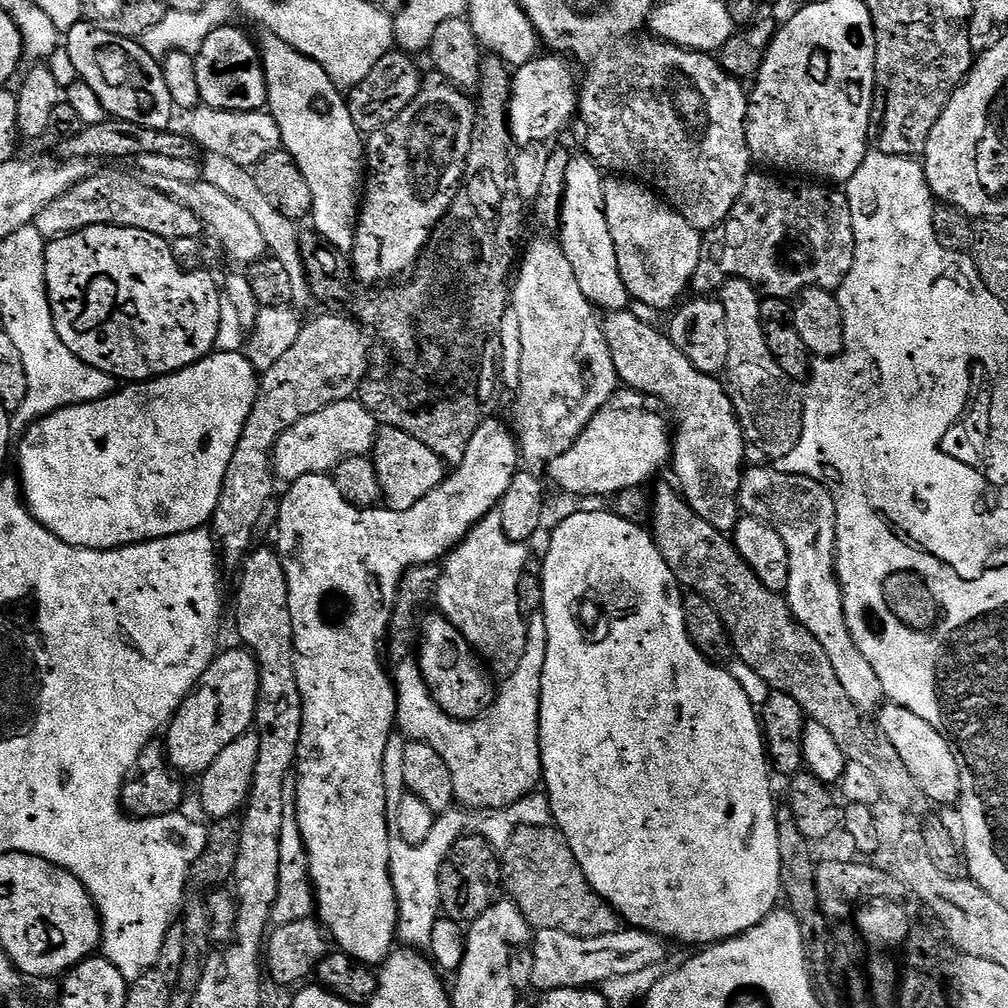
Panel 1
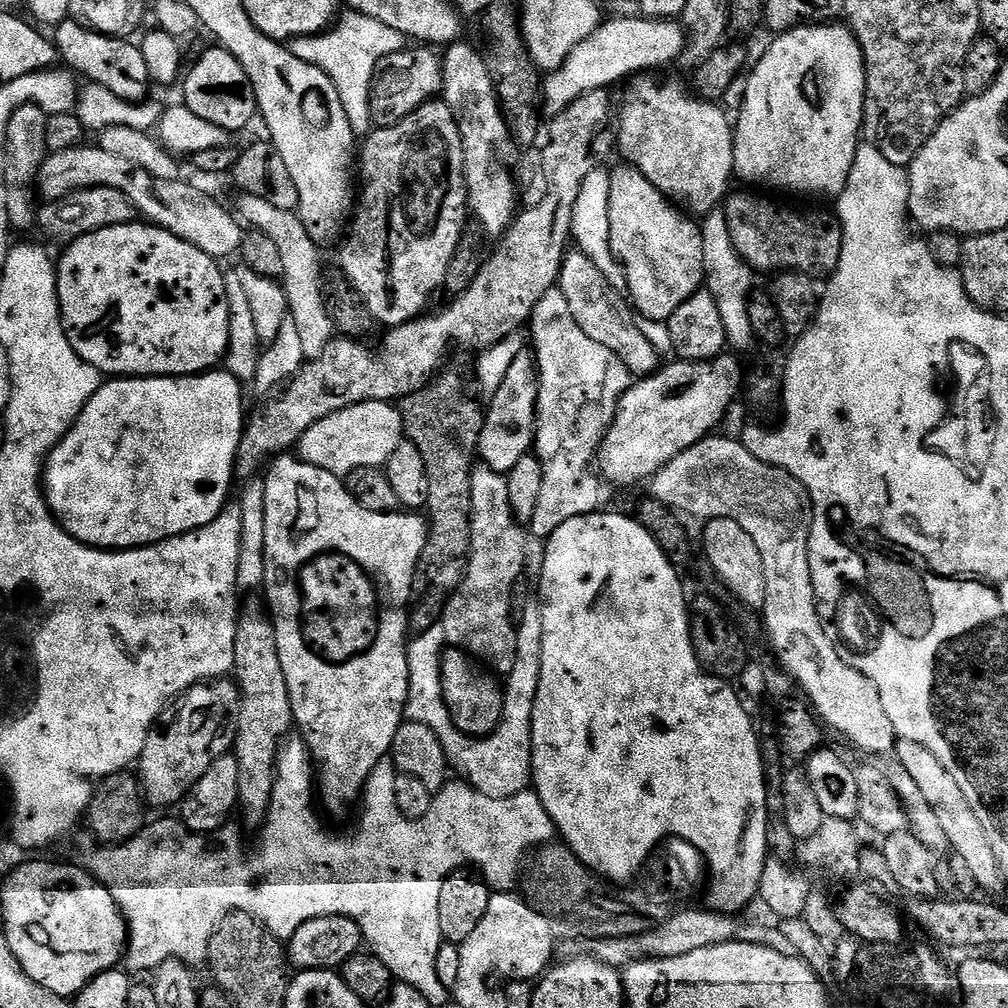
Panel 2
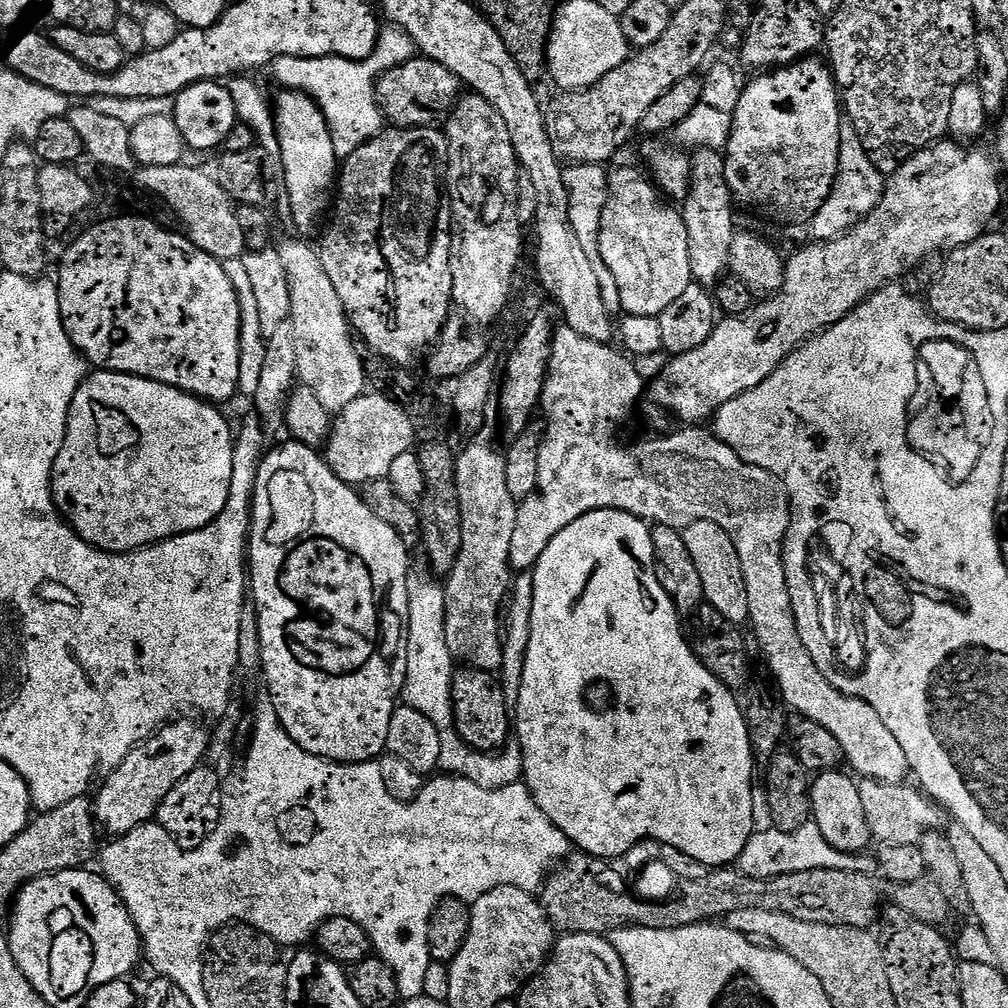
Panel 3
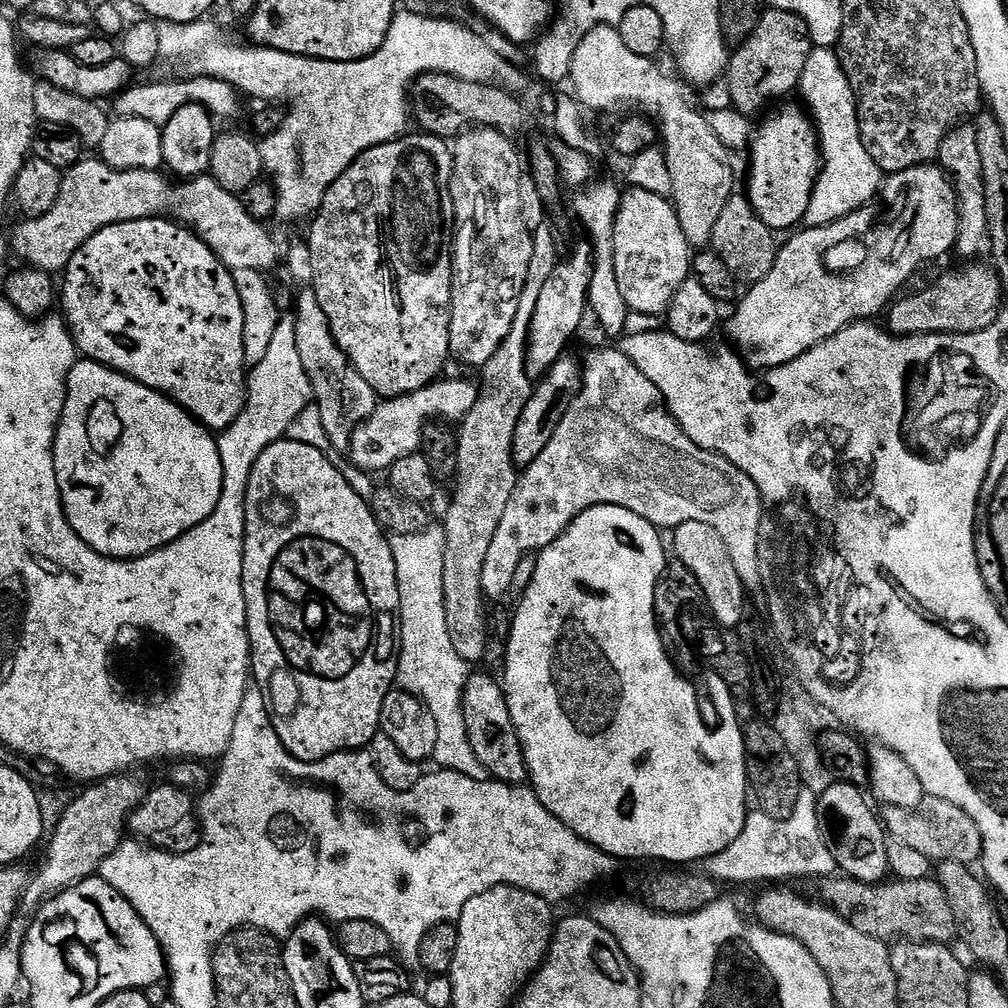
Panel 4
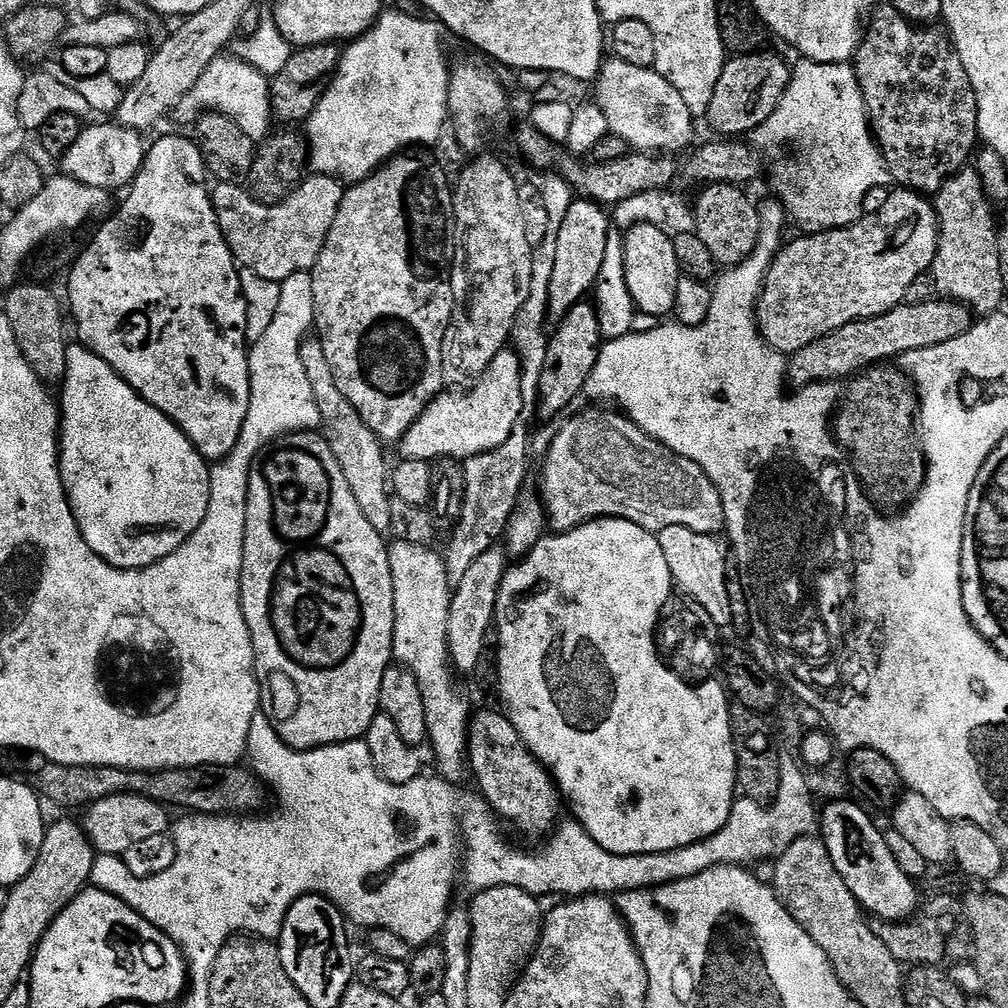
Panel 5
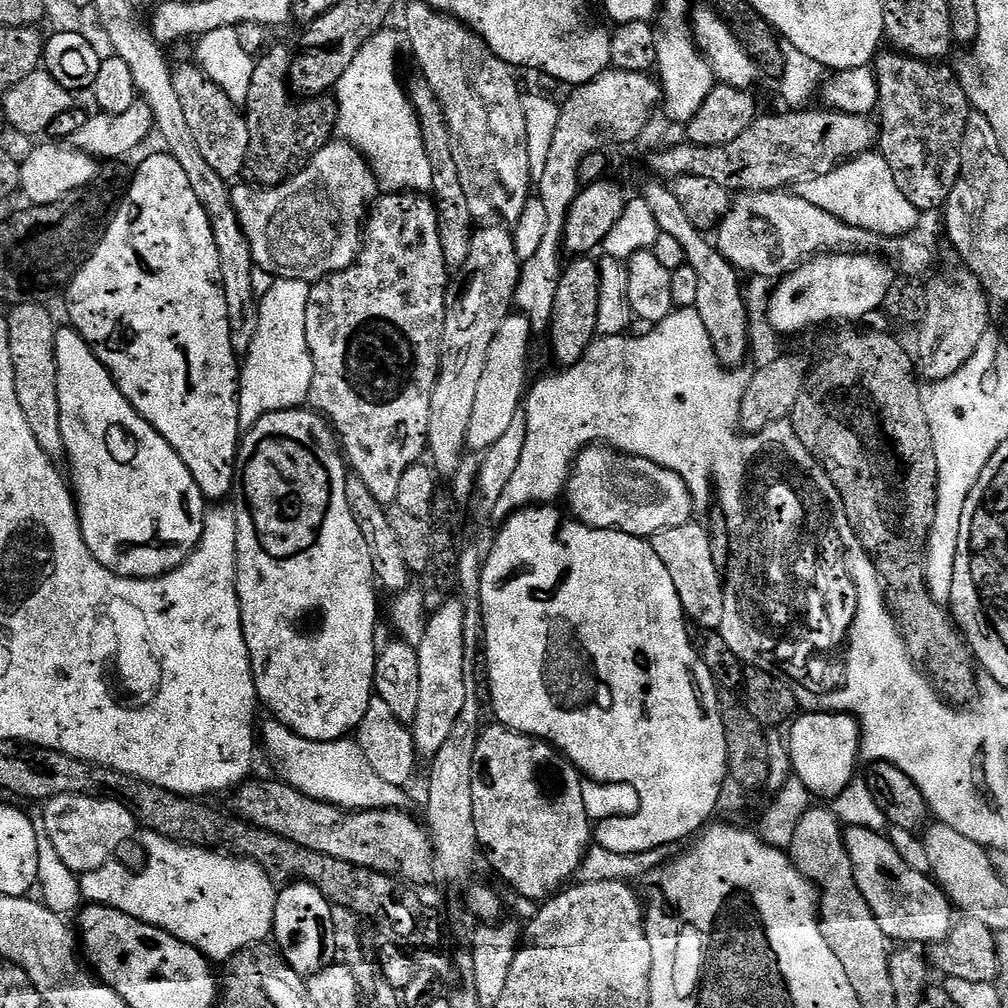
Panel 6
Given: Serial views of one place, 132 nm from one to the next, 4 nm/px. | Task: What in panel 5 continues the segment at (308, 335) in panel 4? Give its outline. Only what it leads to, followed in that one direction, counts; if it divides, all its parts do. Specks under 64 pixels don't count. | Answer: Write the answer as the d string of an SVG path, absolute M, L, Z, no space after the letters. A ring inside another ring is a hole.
M319 339L305 340L300 347L300 357L302 367L306 369L306 378L310 378L310 390L314 390L314 402L318 402L323 438L330 450L334 450L334 458L338 458L338 466L342 466L342 474L346 474L346 482L362 514L366 514L366 522L382 534L391 533L390 463L384 457L385 445L372 433L368 423L361 418L360 411L338 390L330 364L326 362L326 350L322 350Z

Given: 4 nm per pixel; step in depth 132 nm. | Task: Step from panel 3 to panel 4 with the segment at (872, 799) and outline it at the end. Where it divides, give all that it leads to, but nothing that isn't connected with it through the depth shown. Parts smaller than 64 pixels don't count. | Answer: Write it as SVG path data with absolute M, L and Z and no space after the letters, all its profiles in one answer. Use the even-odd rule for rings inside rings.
M925 795L919 808L885 807L882 823L891 839L926 854L926 858L934 862L962 862L972 866L975 860L977 863L984 855L982 834L974 818L970 818L966 810L954 806L954 802L946 802L937 796Z

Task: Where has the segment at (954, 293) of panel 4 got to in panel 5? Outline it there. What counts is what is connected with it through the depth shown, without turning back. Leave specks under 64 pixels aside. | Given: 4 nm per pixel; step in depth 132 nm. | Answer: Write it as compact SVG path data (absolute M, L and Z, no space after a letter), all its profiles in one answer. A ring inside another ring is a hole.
M933 298L921 304L899 304L888 312L878 314L869 320L855 320L806 346L802 350L791 353L786 360L786 380L797 389L817 382L840 382L861 370L867 370L881 362L892 362L910 350L922 350L926 346L938 346L950 342L950 338L958 338L974 323L973 313L965 310L953 300Z

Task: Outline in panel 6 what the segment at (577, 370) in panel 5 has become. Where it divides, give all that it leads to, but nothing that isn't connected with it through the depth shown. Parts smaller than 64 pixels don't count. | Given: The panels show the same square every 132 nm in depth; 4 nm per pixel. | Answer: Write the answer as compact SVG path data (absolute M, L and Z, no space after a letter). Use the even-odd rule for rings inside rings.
M576 258L573 264L563 269L558 282L558 295L554 298L552 315L552 356L560 363L561 369L572 368L590 350L597 340L599 314L599 263L592 258Z

